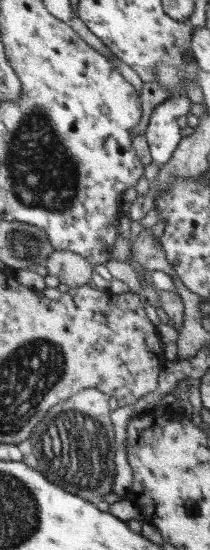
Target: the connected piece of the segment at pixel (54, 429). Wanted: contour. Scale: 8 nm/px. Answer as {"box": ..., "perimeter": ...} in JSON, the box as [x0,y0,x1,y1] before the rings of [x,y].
{"box":[34,389,117,502],"perimeter":[[[101,389],[82,390],[54,406],[38,425],[38,429],[34,429],[34,435],[40,437],[36,443],[38,465],[35,469],[41,470],[62,489],[78,494],[89,502],[112,493],[117,476],[117,428],[112,413],[108,396]]]}

